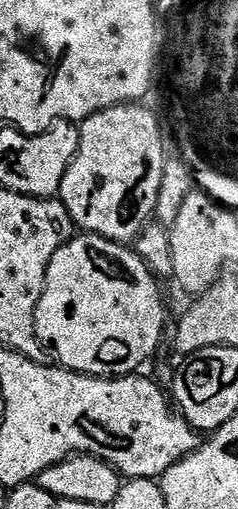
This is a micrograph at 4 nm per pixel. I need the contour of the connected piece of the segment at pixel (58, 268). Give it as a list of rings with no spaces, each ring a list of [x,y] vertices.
[[[89,233],[75,234],[73,239],[69,239],[54,254],[46,270],[44,293],[40,297],[40,305],[36,309],[36,333],[38,338],[42,340],[47,352],[53,358],[55,355],[58,358],[55,360],[70,371],[81,371],[84,375],[96,375],[99,377],[117,377],[141,372],[143,370],[142,366],[157,353],[158,346],[162,343],[162,330],[166,327],[166,307],[162,304],[162,291],[158,286],[160,286],[158,276],[148,269],[148,265],[144,265],[144,261],[138,256],[137,250],[131,249],[125,243],[117,243],[115,239],[105,239],[99,235],[91,235]]]

